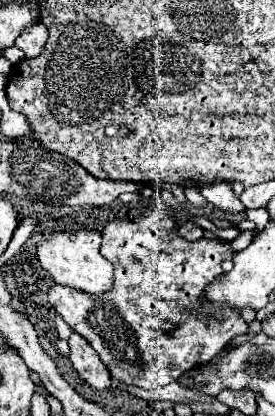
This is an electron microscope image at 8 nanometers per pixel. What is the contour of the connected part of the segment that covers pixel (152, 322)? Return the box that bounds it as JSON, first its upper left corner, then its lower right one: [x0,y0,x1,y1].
[49,205,247,389]

